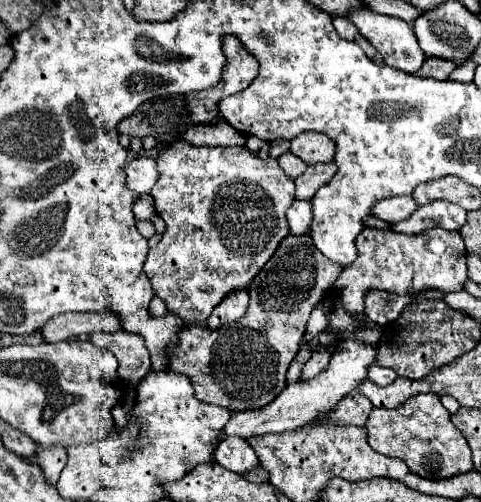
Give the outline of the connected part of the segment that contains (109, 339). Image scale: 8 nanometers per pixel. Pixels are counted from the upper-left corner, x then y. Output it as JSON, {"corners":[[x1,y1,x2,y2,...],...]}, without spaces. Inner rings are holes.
{"corners":[[96,332,92,334,92,342,108,350,116,356,118,360,118,376,128,382,128,384,138,384,142,376,146,376,150,364,150,354,144,346,144,338,140,334,130,334,130,332]]}

